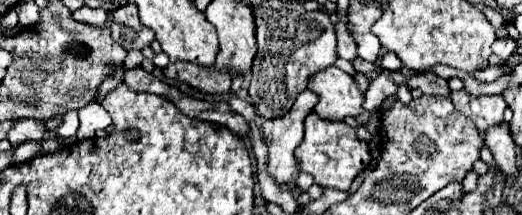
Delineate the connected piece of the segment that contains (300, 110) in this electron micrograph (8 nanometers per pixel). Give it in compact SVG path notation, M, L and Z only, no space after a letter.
M302 91L296 101L294 101L294 107L284 115L284 117L278 117L278 119L272 119L272 121L264 121L262 125L262 133L264 133L264 139L266 139L266 145L268 145L268 163L266 163L266 171L276 179L276 183L282 187L282 185L288 185L292 195L296 195L296 199L304 193L302 189L296 187L296 177L300 173L298 169L298 163L296 163L296 157L294 157L294 149L302 143L304 139L304 119L308 117L308 113L312 111L312 107L316 105L316 95L312 91Z

